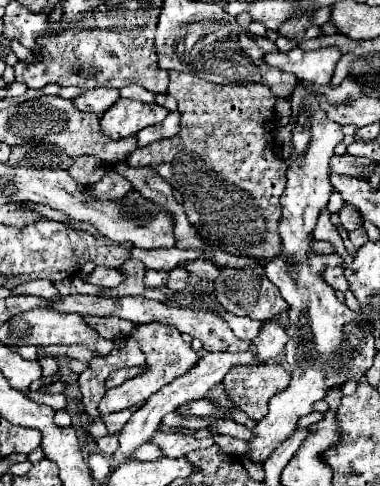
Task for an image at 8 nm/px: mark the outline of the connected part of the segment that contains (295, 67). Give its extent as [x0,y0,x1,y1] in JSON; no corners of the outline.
[264,47,342,85]

